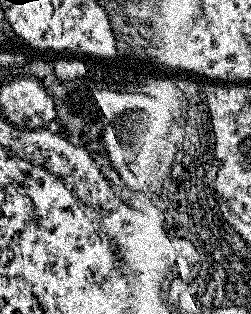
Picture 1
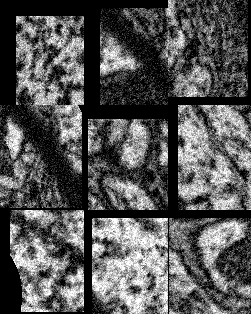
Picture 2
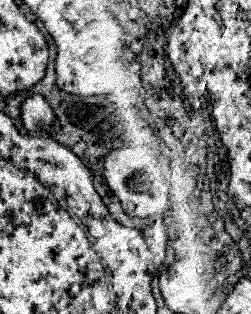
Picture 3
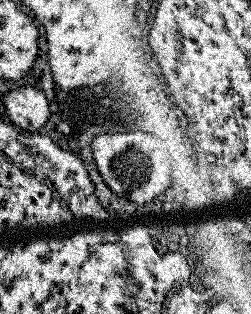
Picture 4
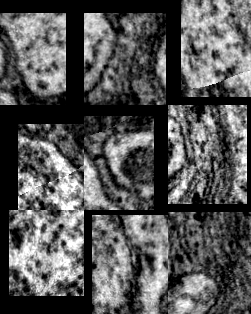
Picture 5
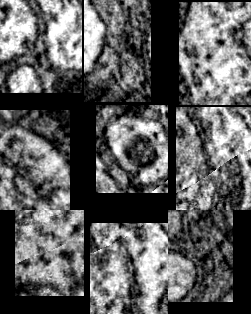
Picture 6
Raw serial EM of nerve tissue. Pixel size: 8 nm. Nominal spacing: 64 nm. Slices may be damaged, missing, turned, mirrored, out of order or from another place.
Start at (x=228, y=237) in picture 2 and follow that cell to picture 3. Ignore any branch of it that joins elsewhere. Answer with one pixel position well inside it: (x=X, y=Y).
(x=142, y=179)

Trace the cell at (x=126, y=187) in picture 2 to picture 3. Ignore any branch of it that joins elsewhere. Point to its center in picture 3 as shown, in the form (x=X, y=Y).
(x=36, y=114)

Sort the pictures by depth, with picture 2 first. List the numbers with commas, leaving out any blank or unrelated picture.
2, 1, 4, 5, 6, 3

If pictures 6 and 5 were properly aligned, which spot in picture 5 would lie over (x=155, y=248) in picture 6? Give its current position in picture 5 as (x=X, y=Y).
(x=159, y=242)

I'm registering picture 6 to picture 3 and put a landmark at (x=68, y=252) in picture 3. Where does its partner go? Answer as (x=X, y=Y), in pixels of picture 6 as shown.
(x=76, y=220)

